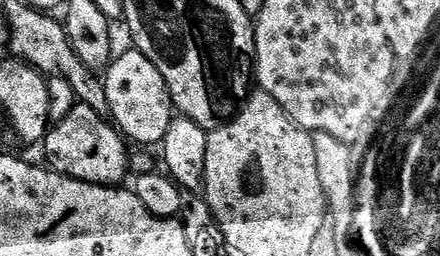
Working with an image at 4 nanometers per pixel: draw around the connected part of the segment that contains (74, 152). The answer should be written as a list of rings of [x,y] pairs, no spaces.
[[[78,102],[71,109],[71,113],[67,114],[67,117],[54,122],[50,126],[49,132],[45,134],[43,148],[45,147],[46,160],[44,159],[44,162],[52,170],[65,175],[68,179],[78,179],[84,183],[94,183],[100,187],[115,187],[124,184],[125,175],[128,176],[130,174],[131,151],[130,148],[125,148],[125,145],[127,143],[121,131],[112,122],[101,119],[87,104]]]

